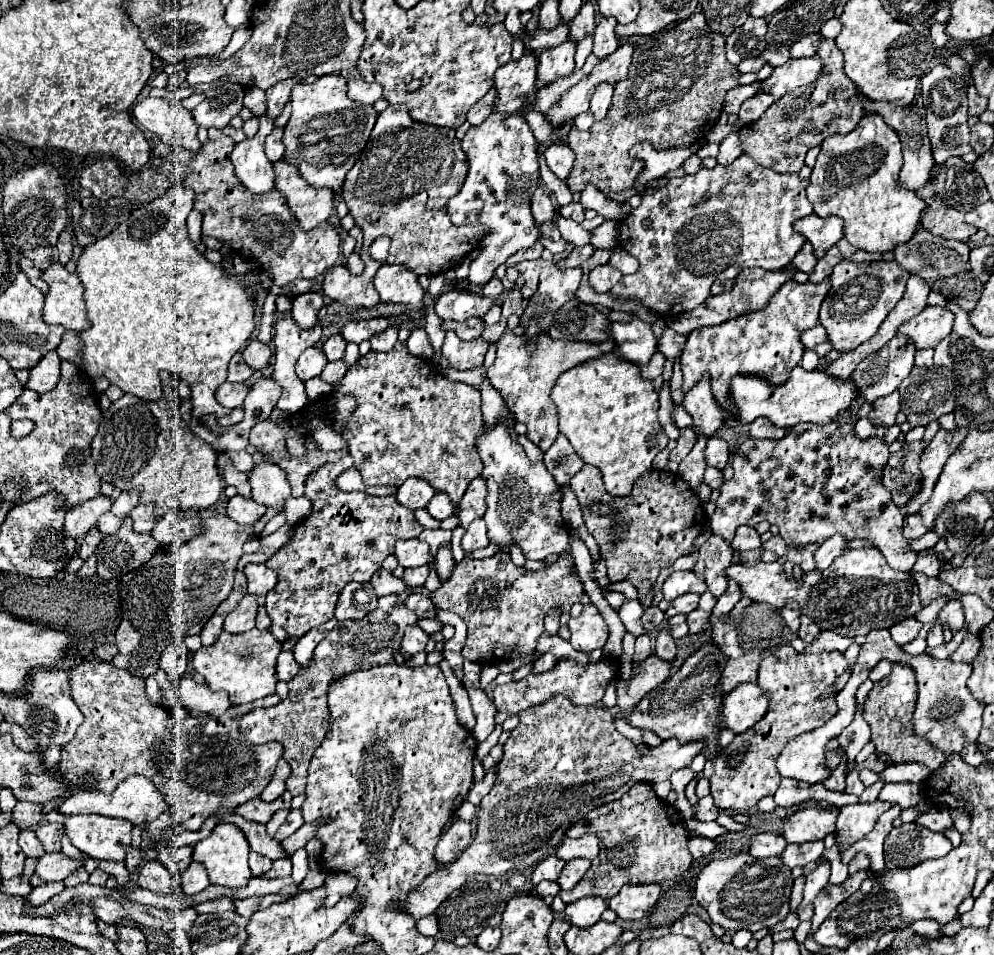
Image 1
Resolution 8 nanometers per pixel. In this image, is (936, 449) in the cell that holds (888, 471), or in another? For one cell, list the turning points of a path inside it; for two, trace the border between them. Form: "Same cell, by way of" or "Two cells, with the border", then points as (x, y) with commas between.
Two cells, with the border (905, 512), (910, 499), (913, 499), (914, 495), (917, 495), (918, 491), (922, 490), (920, 461), (926, 443)

